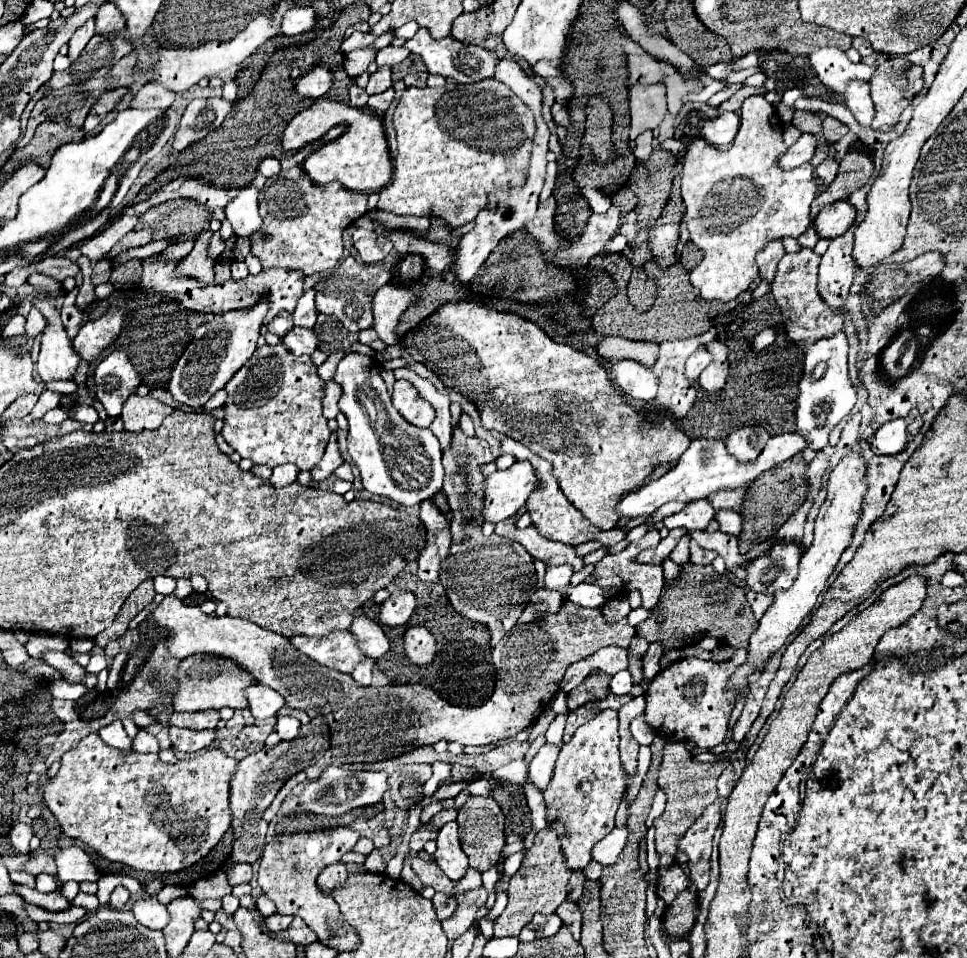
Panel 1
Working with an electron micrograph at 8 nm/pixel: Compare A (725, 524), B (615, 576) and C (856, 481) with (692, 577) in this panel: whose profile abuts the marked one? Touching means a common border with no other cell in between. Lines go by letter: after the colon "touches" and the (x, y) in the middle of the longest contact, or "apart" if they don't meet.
A: apart
B: touches (658, 597)
C: touches (751, 634)

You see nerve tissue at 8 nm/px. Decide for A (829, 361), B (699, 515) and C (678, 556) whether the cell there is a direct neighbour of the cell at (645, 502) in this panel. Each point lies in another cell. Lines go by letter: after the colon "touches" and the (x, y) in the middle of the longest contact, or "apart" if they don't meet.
A: touches (801, 437)
B: touches (696, 499)
C: apart

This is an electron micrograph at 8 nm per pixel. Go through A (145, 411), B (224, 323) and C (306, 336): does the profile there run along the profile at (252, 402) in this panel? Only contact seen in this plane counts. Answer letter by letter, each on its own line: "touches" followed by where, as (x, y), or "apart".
A: apart
B: touches (239, 368)
C: touches (293, 352)

